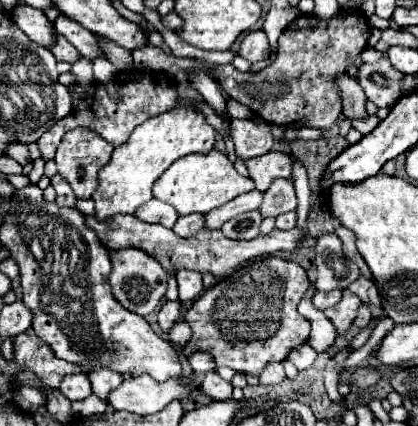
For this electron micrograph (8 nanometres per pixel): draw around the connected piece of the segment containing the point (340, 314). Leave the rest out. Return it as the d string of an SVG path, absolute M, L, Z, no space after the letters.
M344 289L344 297L338 305L326 309L326 317L332 321L332 325L336 327L338 335L346 335L348 327L354 323L356 315L358 315L358 307L362 305L362 301L348 289Z

